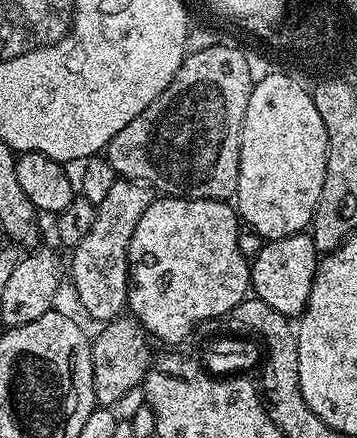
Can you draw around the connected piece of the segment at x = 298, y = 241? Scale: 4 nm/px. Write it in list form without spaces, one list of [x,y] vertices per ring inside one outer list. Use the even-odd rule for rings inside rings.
[[[308,232],[296,233],[283,239],[266,240],[264,247],[251,259],[251,289],[267,307],[275,307],[290,319],[300,318],[311,295],[317,274],[319,254]]]

